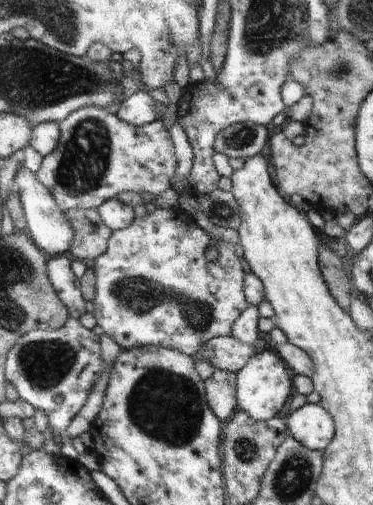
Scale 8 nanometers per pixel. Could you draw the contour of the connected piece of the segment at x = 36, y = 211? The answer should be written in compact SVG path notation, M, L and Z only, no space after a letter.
M23 167L17 174L17 191L21 194L29 224L26 230L34 242L53 256L69 254L74 244L74 225L70 224L69 216L66 216L50 188L38 178L36 172Z

